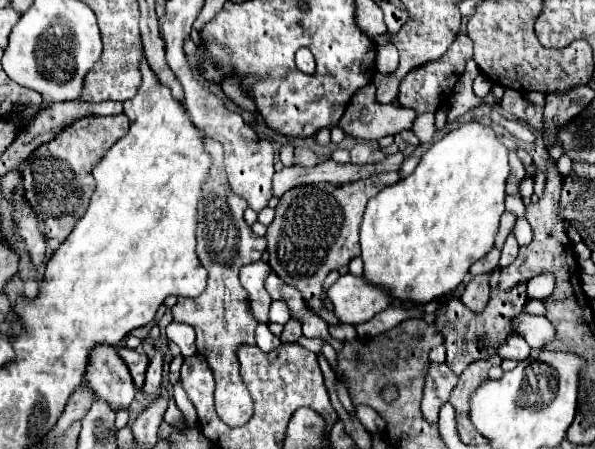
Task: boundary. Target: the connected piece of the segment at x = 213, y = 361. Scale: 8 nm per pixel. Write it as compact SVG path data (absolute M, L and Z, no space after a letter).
M204 139L204 147L212 157L212 169L208 181L202 187L202 197L198 201L198 229L196 229L196 253L200 263L208 271L208 285L196 299L178 299L172 307L174 321L188 323L196 331L196 347L208 359L214 373L216 387L214 402L216 413L224 423L232 427L244 425L252 417L252 399L248 389L240 381L236 351L242 345L254 345L254 331L258 321L250 313L248 293L238 281L238 271L242 265L254 263L266 251L268 241L252 233L244 221L244 209L248 207L228 185L226 171L222 165L222 149L208 149L212 139Z

